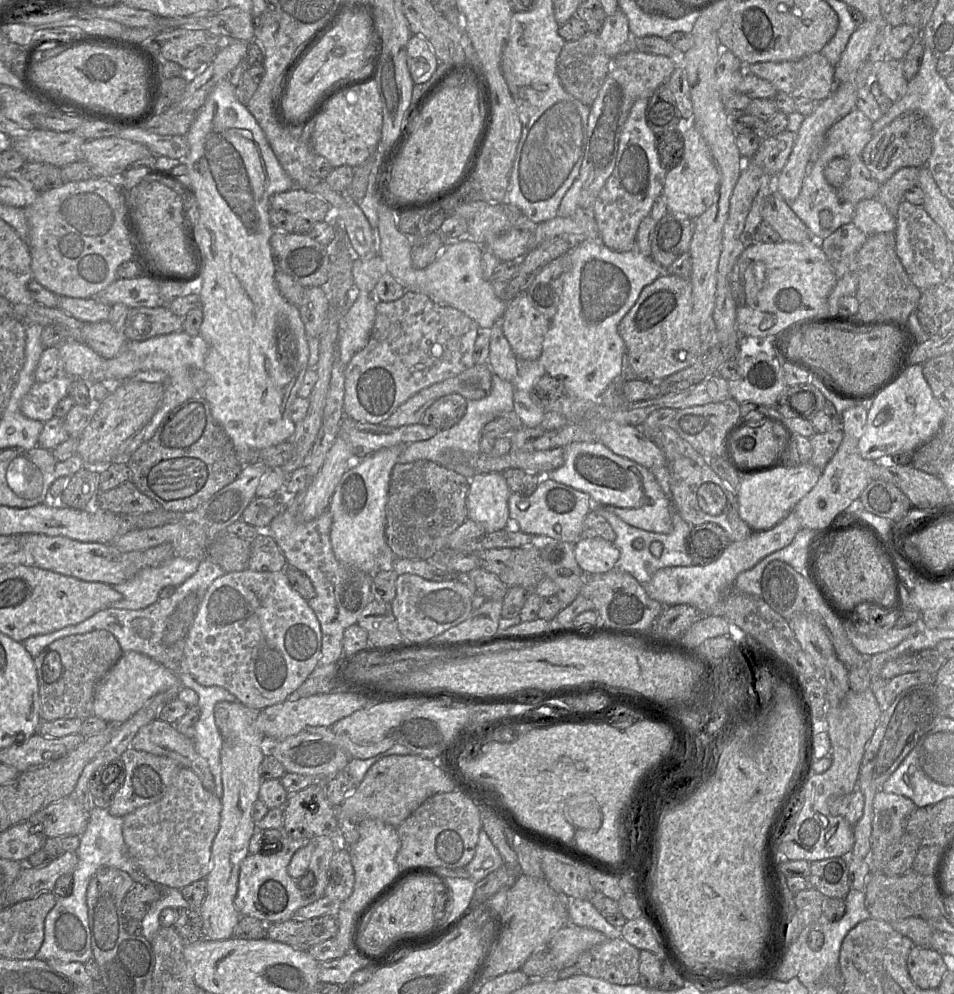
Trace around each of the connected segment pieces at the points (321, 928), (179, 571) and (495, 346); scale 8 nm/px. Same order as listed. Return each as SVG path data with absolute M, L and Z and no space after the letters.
M324 915L313 919L290 919L268 926L267 938L300 950L334 938L338 932L336 916Z
M172 557L159 566L146 567L128 581L113 585L122 598L112 608L146 608L158 601L163 588L178 587L196 572L199 565L200 561L196 559Z
M500 323L491 330L488 365L492 372L502 380L513 382L518 373L518 359L504 335Z

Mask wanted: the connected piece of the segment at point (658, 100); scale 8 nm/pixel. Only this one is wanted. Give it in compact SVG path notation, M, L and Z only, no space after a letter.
M666 83L660 85L649 98L646 122L655 135L663 134L677 127L681 114Z

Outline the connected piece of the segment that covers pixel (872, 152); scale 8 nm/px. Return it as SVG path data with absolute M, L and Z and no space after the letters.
M906 112L873 135L862 152L863 161L872 176L883 184L903 167L920 168L927 165L933 149L934 131L923 114Z

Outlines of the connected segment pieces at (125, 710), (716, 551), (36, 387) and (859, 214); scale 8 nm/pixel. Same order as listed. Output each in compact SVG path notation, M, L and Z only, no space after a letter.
M124 652L95 687L93 715L104 719L110 725L121 724L157 694L167 691L177 683L178 675L161 663L139 652Z
M703 523L692 527L687 552L695 565L706 565L716 561L730 543L728 534L718 524Z
M58 373L49 381L36 382L21 401L21 413L42 423L50 420L54 417L57 403L68 395L72 379L66 374Z
M864 199L855 208L852 223L867 236L895 232L896 218L876 199Z

